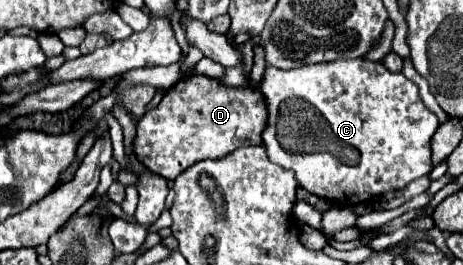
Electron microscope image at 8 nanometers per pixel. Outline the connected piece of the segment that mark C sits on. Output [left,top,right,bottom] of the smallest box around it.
[260,59,438,207]

